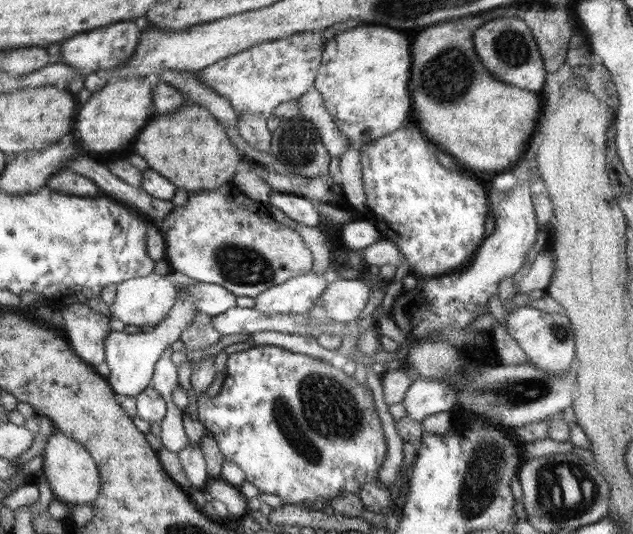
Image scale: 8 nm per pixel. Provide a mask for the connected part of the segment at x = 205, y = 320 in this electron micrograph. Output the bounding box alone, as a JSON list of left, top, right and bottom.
[181,311,221,352]

